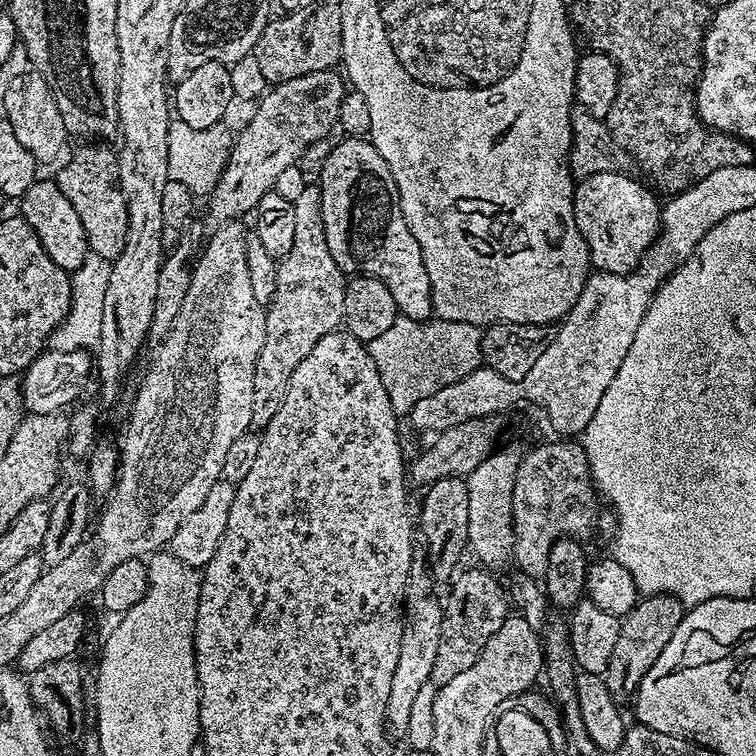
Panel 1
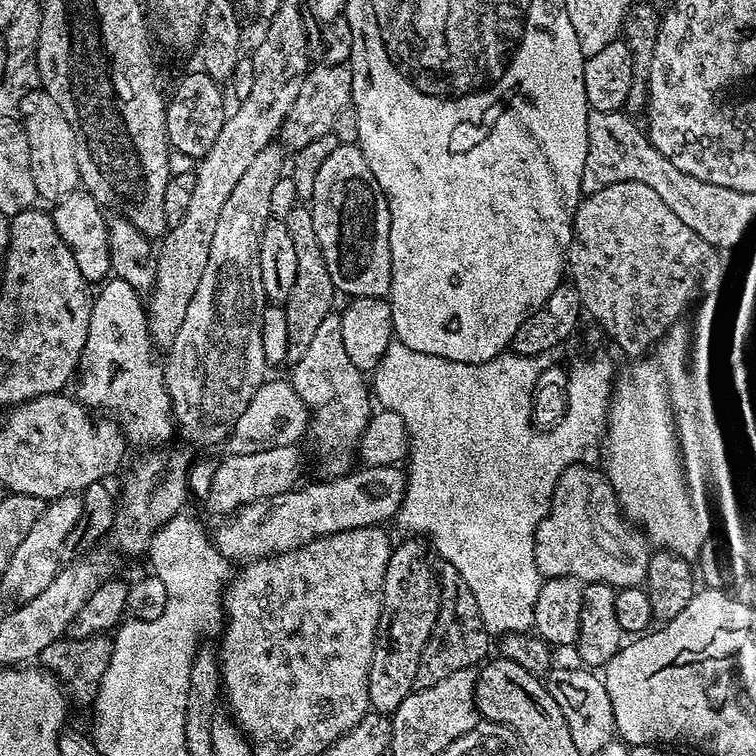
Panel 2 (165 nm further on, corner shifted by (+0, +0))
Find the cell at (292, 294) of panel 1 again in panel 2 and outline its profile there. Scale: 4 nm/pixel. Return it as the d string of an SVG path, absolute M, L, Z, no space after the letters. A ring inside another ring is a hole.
M298 206L290 210L286 223L298 257L298 279L294 282L294 290L290 290L290 298L284 308L290 326L288 360L295 362L302 358L302 354L306 354L306 346L310 346L318 325L322 323L322 318L333 315L332 303L338 299L338 293L334 282L330 282L330 270L326 270L326 258L322 258L322 246L318 246L318 233L314 231L311 207Z

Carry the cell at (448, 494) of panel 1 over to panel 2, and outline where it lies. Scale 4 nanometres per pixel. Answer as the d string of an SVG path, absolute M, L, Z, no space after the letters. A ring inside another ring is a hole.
M416 536L402 544L397 543L387 564L386 582L383 584L383 610L379 618L379 630L376 633L375 652L372 655L370 678L368 679L368 701L373 711L391 715L415 689L418 664L422 650L437 624L440 613L440 580L428 562L430 550L427 543Z

